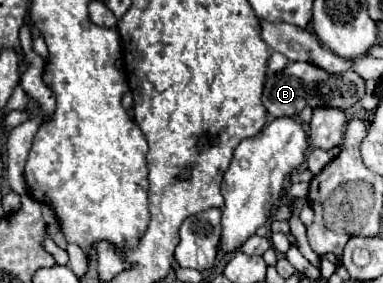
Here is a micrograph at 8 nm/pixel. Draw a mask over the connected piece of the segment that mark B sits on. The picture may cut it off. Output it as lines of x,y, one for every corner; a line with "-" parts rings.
289,63
283,71
275,75
267,75
267,81
263,87
263,105
273,117
283,117
283,115
293,117
301,113
301,109
307,105
337,107
347,111
363,95
365,95
365,79
353,71
345,71
341,75
329,75
311,63
293,63
293,71
291,71
291,63

